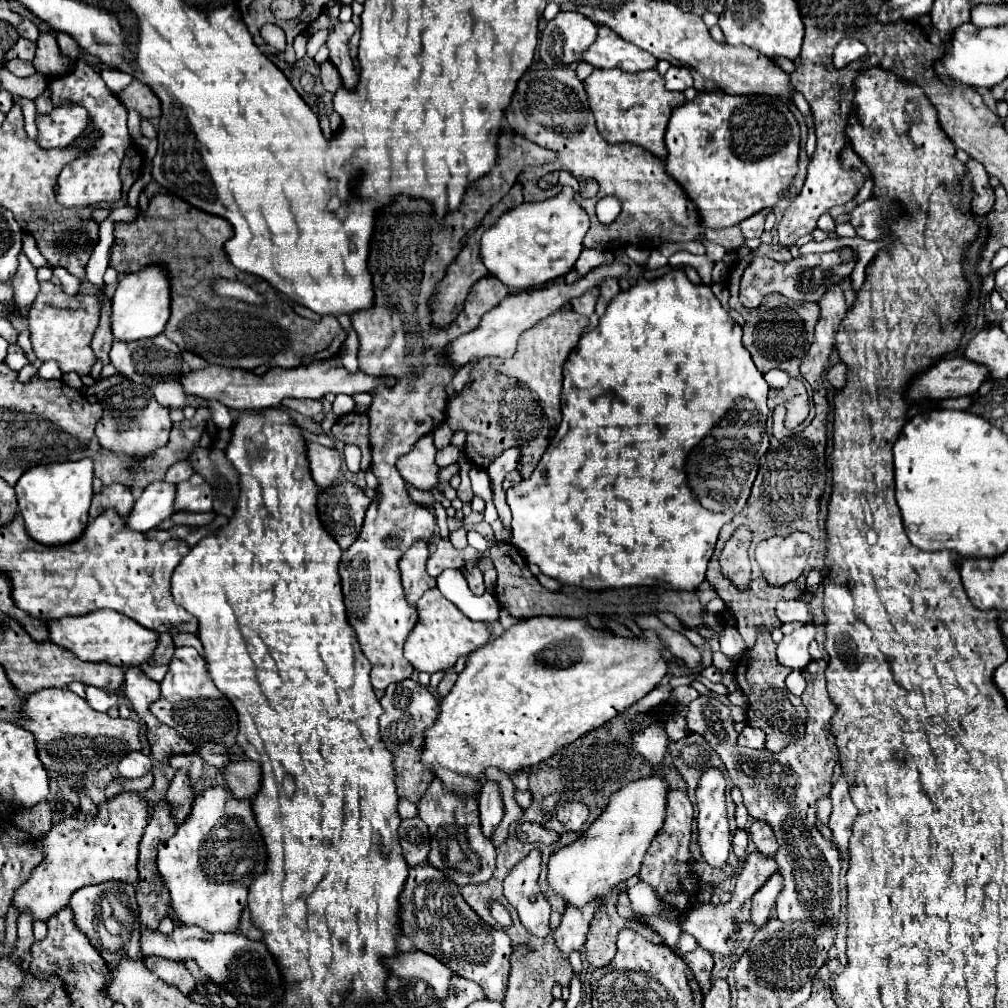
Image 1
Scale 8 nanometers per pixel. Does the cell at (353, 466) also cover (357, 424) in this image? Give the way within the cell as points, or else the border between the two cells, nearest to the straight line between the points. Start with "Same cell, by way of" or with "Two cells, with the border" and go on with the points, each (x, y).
Two cells, with the border (342, 446), (347, 444), (354, 444), (355, 446), (358, 446), (361, 449), (361, 471)

